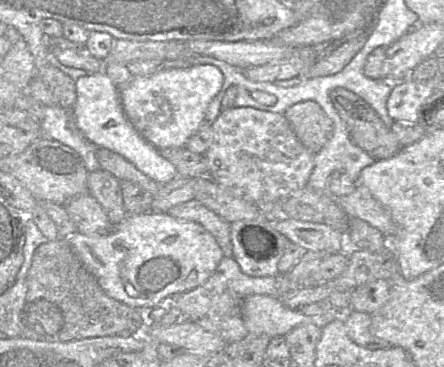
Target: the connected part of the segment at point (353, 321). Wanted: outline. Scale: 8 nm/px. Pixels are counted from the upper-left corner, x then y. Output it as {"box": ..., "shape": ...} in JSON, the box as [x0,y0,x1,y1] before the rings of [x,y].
{"box":[344,311,393,349],"shape":[[[354,311],[344,322],[349,338],[357,345],[371,349],[387,349],[393,347],[386,340],[372,333],[372,317],[365,312]]]}

